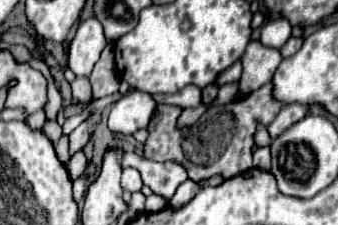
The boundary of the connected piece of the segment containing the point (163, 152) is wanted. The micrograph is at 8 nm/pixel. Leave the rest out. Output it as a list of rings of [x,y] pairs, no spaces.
[[[159,105],[151,123],[149,123],[149,139],[145,141],[145,157],[151,161],[185,161],[185,153],[181,153],[181,129],[177,129],[175,121],[179,115],[179,107]]]

